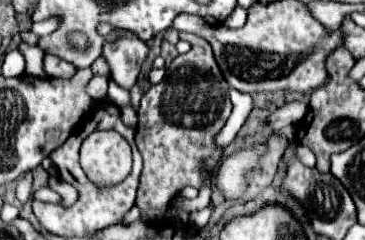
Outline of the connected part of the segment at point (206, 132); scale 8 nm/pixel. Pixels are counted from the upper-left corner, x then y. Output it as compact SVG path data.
M183 34L183 40L191 44L191 50L187 54L179 54L171 62L165 70L165 78L145 92L137 112L139 124L135 142L143 156L143 172L135 204L141 210L141 220L145 222L161 222L169 202L181 188L201 188L199 162L203 158L207 158L211 166L219 162L221 154L215 152L213 138L231 114L229 84L213 58L209 42L195 34Z

